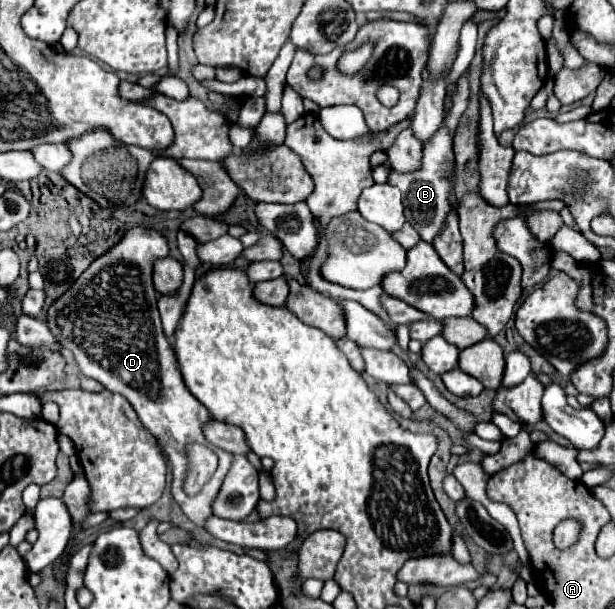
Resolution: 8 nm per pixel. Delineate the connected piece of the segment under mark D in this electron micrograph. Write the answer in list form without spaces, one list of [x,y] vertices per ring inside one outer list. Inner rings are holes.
[[[143,226],[129,228],[123,234],[123,238],[115,246],[111,246],[111,250],[107,250],[99,258],[95,258],[95,262],[89,264],[89,268],[67,288],[67,292],[63,292],[63,296],[57,298],[47,308],[45,322],[47,322],[49,330],[53,332],[53,336],[57,338],[59,346],[67,348],[73,354],[83,376],[101,382],[105,390],[121,394],[123,398],[129,400],[129,404],[139,414],[143,426],[157,438],[161,452],[167,456],[167,460],[171,464],[171,470],[173,470],[171,492],[173,492],[175,502],[179,504],[179,508],[185,512],[185,516],[191,522],[195,522],[197,526],[203,526],[205,518],[211,516],[211,502],[213,502],[215,494],[219,492],[219,486],[223,484],[223,478],[227,474],[227,468],[231,466],[233,456],[229,452],[213,446],[203,436],[201,426],[205,422],[209,422],[211,416],[209,416],[207,408],[187,390],[181,370],[179,370],[177,356],[173,352],[173,346],[169,344],[169,340],[165,338],[163,328],[161,328],[161,320],[159,320],[159,312],[157,312],[157,292],[153,288],[153,264],[155,264],[155,260],[165,258],[167,252],[169,252],[167,242],[159,232],[143,228]],[[191,442],[205,444],[207,448],[211,448],[219,456],[217,472],[203,486],[203,490],[193,498],[183,492],[183,478],[185,478],[185,470],[187,470],[185,446]]]

